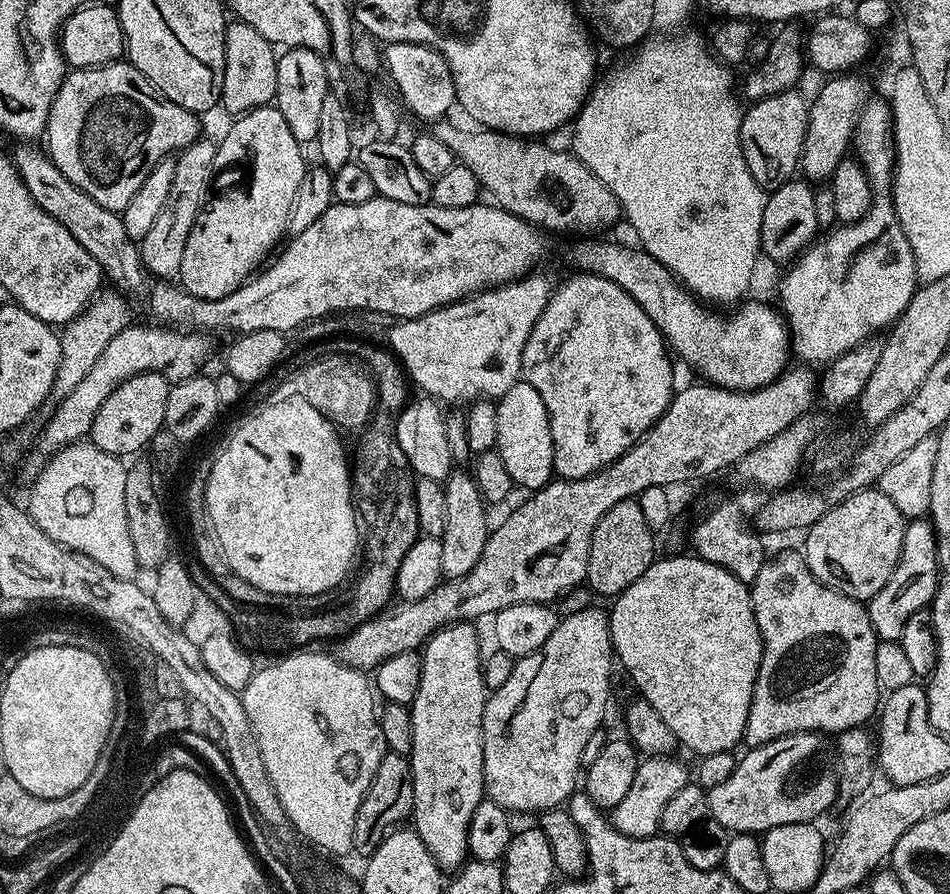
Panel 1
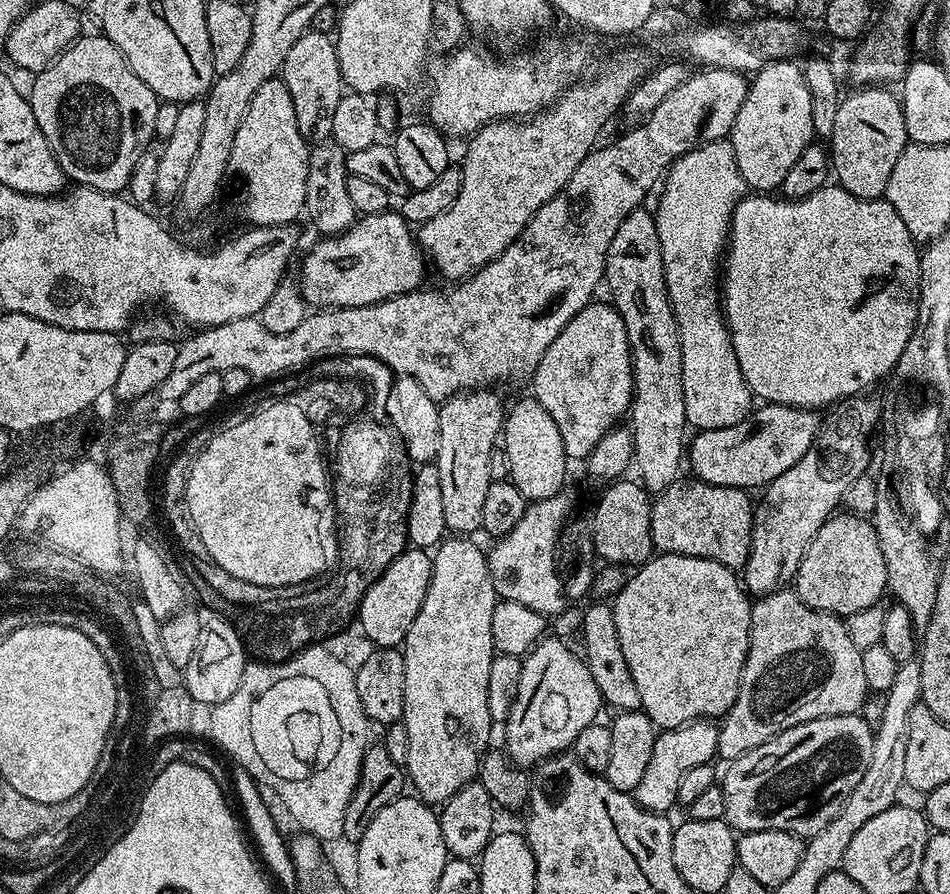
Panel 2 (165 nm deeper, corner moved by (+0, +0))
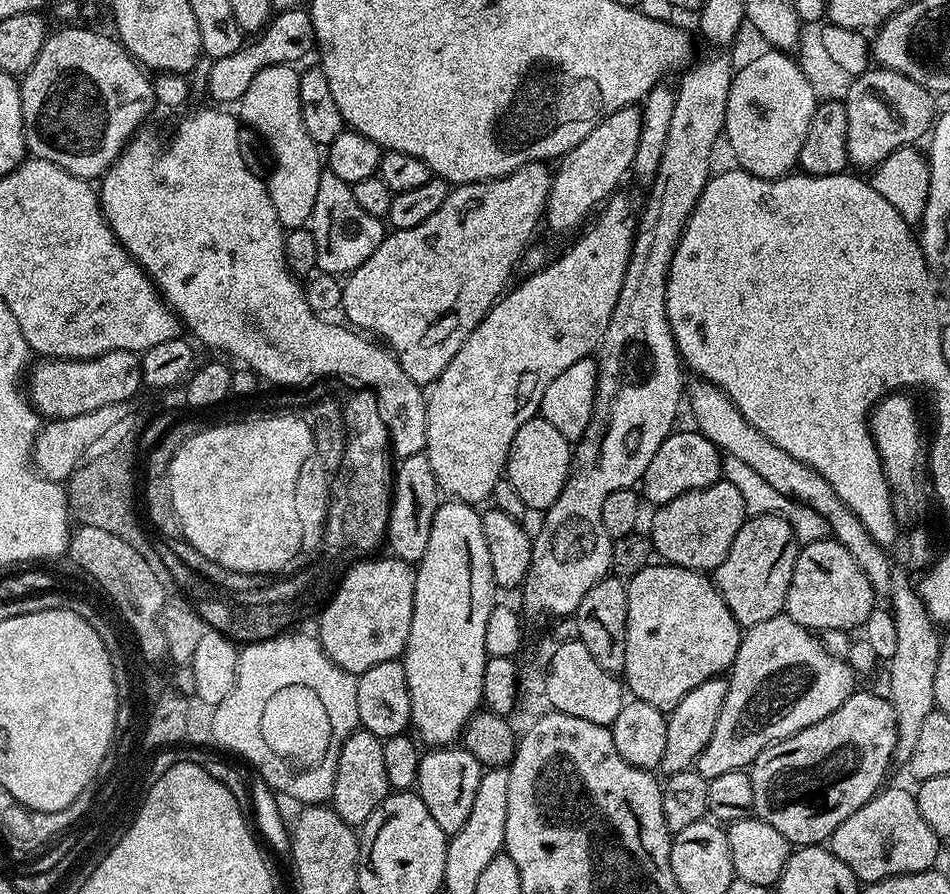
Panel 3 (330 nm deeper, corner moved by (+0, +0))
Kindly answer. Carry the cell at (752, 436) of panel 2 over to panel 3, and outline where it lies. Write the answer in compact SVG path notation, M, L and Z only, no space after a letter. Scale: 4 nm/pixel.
M673 430L664 439L662 446L658 446L654 459L650 461L650 466L646 466L646 474L642 481L642 496L647 503L649 500L652 506L665 504L690 490L705 488L721 479L722 452L716 444L698 431L680 431Z

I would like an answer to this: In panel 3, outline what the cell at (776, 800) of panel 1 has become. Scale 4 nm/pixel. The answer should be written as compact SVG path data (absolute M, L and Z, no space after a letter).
M857 690L852 693L850 698L846 698L846 702L842 702L842 706L838 706L838 710L834 710L826 718L822 718L822 722L814 722L814 726L806 726L806 730L802 730L798 734L788 736L785 740L777 740L776 743L764 748L756 755L756 759L750 765L750 775L752 778L752 789L754 790L754 798L752 799L751 811L754 813L755 819L766 822L770 826L774 826L774 830L778 830L778 834L782 834L782 838L788 840L792 846L820 846L825 842L831 841L834 830L842 822L846 822L846 818L850 818L850 814L854 814L854 810L867 802L870 797L875 796L881 791L882 785L885 783L884 775L888 772L888 767L894 764L896 755L896 712L892 708L891 699L876 696L873 692L867 690Z

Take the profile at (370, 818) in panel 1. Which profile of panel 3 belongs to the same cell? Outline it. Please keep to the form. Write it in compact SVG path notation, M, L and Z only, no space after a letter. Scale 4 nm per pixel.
M357 730L351 732L338 754L338 766L334 774L334 790L330 806L342 818L342 822L353 826L363 826L378 810L378 806L390 794L386 778L386 761L382 755L384 740L372 732Z

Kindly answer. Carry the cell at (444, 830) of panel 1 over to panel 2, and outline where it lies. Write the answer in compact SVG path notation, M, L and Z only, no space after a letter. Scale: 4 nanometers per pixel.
M448 538L435 549L432 556L432 577L430 578L428 593L422 602L422 610L418 610L418 618L414 618L414 622L410 626L410 630L406 634L402 645L404 661L406 662L406 702L404 703L404 718L402 722L406 726L407 736L410 737L410 754L406 765L406 776L410 781L411 787L412 784L416 787L414 789L415 795L429 806L444 805L450 797L458 794L458 790L462 786L473 783L480 771L480 758L490 748L488 739L492 736L494 721L490 718L490 706L486 706L486 681L490 675L490 662L494 655L492 635L490 634L490 618L494 614L494 606L497 599L498 597L490 578L488 557L485 549L483 547L480 549L472 541L472 538Z

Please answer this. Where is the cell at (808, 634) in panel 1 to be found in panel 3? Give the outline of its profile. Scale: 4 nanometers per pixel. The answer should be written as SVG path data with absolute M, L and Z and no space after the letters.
M787 614L766 618L766 622L758 622L758 626L741 635L738 654L727 681L728 693L718 714L714 734L694 765L695 771L707 781L718 778L718 774L747 769L762 749L806 730L806 726L814 726L814 722L822 722L822 718L838 710L838 706L842 706L842 702L858 688L858 677L847 659L830 654L815 631L802 627Z

